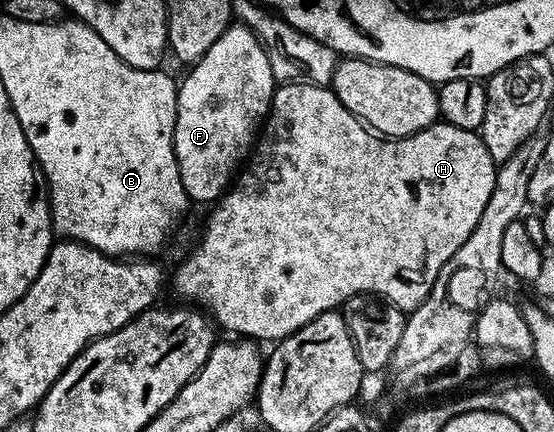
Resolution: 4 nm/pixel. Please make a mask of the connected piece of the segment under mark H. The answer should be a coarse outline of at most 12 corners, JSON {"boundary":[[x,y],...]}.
{"boundary":[[281,84],[173,292],[280,342],[418,308],[498,170]]}

